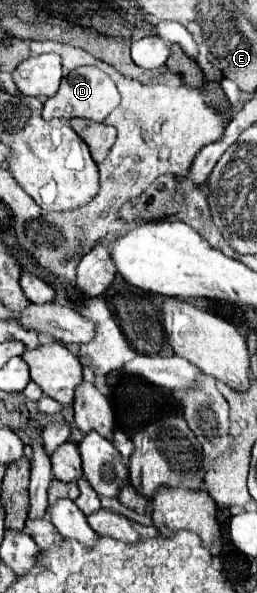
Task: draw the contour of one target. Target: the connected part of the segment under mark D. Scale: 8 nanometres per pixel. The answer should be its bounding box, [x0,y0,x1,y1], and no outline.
[43,66,121,122]

